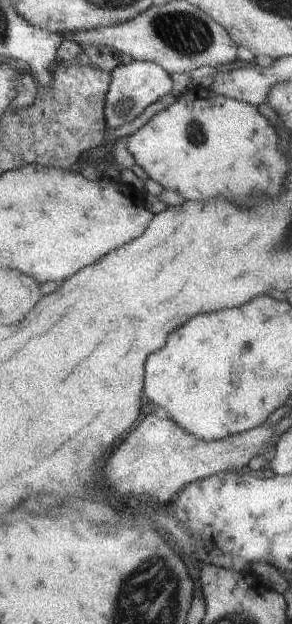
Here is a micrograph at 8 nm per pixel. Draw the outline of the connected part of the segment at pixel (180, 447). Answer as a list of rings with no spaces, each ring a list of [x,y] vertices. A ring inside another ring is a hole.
[[[147,416],[143,422],[131,432],[131,436],[109,456],[104,466],[107,486],[111,500],[125,502],[133,496],[153,496],[157,502],[169,502],[169,492],[179,492],[183,486],[196,480],[205,479],[217,472],[243,471],[247,469],[249,460],[259,454],[265,454],[270,447],[274,427],[255,428],[251,432],[239,436],[231,436],[227,440],[204,441],[193,438],[173,420],[161,420],[159,416]]]

